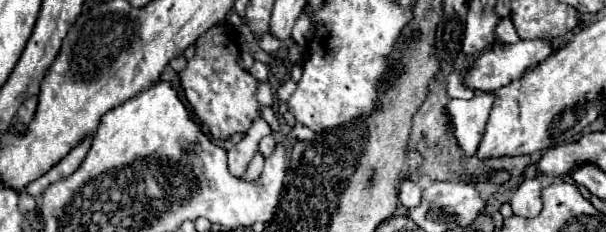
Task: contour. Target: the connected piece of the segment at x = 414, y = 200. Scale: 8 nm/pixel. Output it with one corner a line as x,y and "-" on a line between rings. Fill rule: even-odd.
404,181
400,183
400,189
398,189
398,197
400,197
400,203
408,209
412,207
418,207
420,205
420,197
422,197
422,189
412,183
412,181

